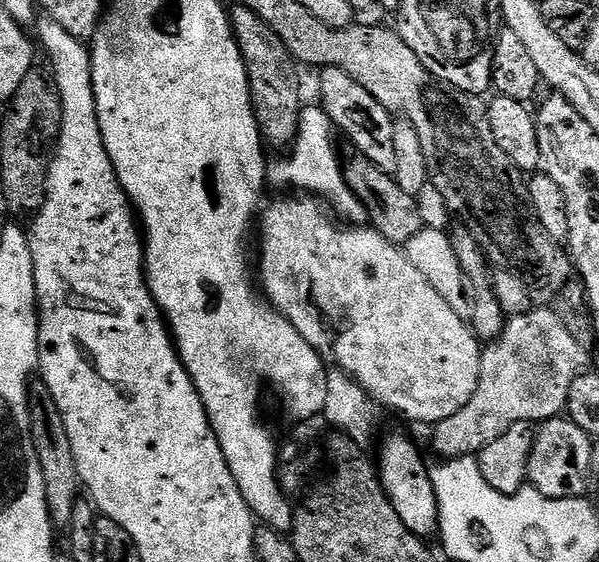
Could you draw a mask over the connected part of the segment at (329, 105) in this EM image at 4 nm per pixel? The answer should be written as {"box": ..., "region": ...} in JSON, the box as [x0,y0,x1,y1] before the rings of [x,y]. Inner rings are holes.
{"box":[321,68,396,174],"region":[[[335,68],[321,69],[322,76],[322,101],[321,107],[327,116],[330,117],[331,124],[339,133],[342,132],[355,144],[357,155],[367,156],[380,170],[393,174],[396,170],[396,142],[394,141],[395,117],[387,108],[380,106],[356,78],[348,78],[344,70]]]}

